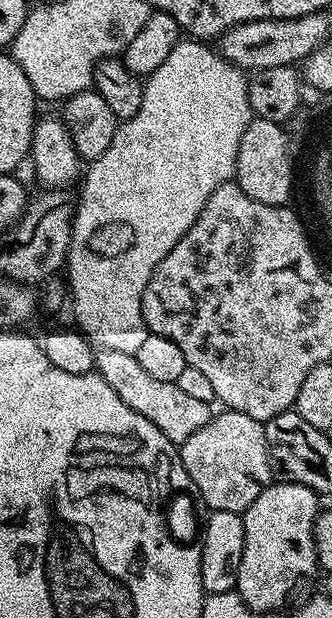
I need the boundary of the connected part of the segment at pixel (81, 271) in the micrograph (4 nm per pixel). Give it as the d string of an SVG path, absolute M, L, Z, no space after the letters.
M184 39L174 47L174 51L170 51L166 63L162 63L162 67L155 69L151 77L147 78L142 107L138 109L138 115L117 124L116 134L110 147L98 160L91 162L83 174L84 191L80 195L80 206L74 209L72 217L72 241L69 244L66 260L66 280L70 290L70 311L72 309L73 315L76 316L75 328L83 333L97 350L109 349L136 354L138 347L142 347L142 343L149 334L148 325L144 321L144 292L150 279L156 273L158 263L162 263L162 259L170 255L170 251L182 239L182 235L190 231L198 215L202 215L202 209L206 207L210 195L214 195L218 187L229 184L236 176L238 147L242 143L242 135L246 135L246 127L254 120L248 94L249 78L245 70L224 60L219 52L212 50L211 53L208 48L207 44L199 40Z

